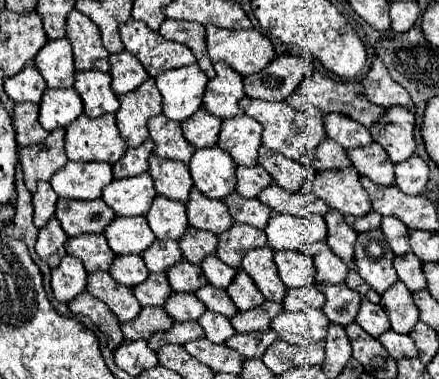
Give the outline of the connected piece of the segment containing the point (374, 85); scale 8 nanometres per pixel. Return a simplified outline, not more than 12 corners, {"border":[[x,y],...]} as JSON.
{"border":[[381,59],[363,79],[367,99],[381,107],[415,111],[411,97]]}

